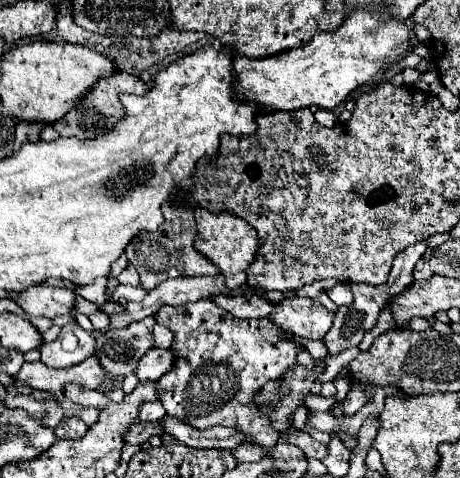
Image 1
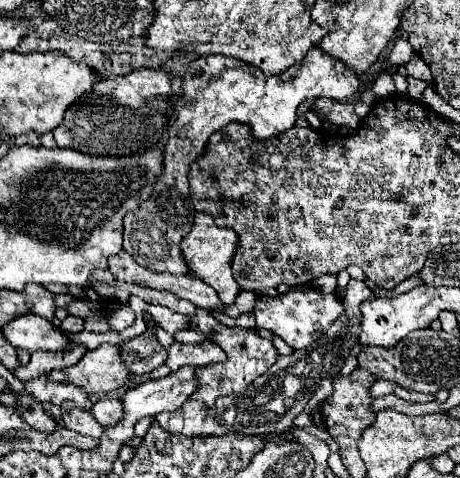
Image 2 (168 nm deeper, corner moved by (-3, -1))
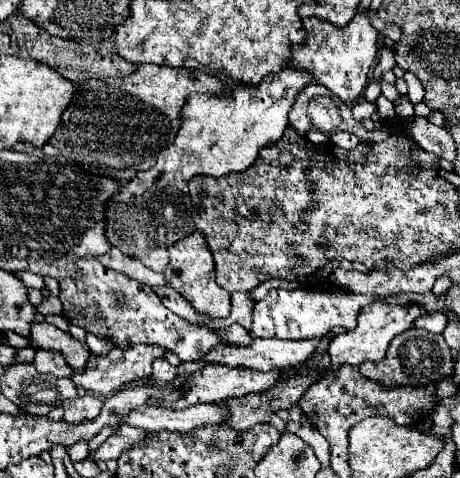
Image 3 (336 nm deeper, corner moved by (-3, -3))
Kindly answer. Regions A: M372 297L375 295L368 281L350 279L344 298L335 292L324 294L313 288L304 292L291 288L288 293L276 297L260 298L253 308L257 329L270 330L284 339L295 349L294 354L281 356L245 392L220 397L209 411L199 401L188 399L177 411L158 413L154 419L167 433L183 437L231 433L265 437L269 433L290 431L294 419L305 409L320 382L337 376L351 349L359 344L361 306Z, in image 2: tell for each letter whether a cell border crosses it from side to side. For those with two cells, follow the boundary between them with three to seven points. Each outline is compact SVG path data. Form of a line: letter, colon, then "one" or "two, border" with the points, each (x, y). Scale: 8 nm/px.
A: two, border (342, 298), (342, 311), (338, 318), (314, 342), (304, 348), (295, 350)

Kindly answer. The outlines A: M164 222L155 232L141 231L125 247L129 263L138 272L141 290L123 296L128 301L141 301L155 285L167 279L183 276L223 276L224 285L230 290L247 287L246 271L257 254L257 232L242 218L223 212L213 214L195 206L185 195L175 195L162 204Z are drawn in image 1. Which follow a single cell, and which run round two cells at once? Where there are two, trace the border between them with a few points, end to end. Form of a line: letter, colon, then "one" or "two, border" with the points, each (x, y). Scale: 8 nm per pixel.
A: two, border (195, 206), (193, 208), (195, 223), (193, 246), (214, 265), (220, 274)

